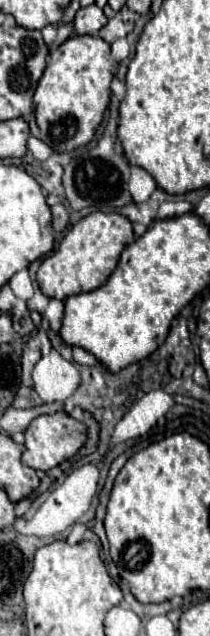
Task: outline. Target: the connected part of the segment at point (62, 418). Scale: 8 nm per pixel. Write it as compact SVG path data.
M55 412L55 414L45 414L37 416L29 428L25 430L25 452L23 452L23 464L35 468L35 470L51 470L63 460L71 458L85 442L85 424L73 420L67 412Z

